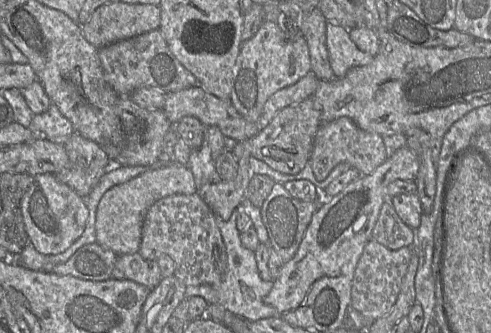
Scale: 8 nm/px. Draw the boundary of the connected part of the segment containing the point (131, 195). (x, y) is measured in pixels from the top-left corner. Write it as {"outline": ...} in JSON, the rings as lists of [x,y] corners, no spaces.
{"outline":[[[180,163],[150,169],[137,177],[115,185],[102,196],[96,210],[96,242],[117,255],[133,254],[139,251],[142,227],[147,210],[156,201],[175,194],[198,193],[194,176],[187,165]]]}

